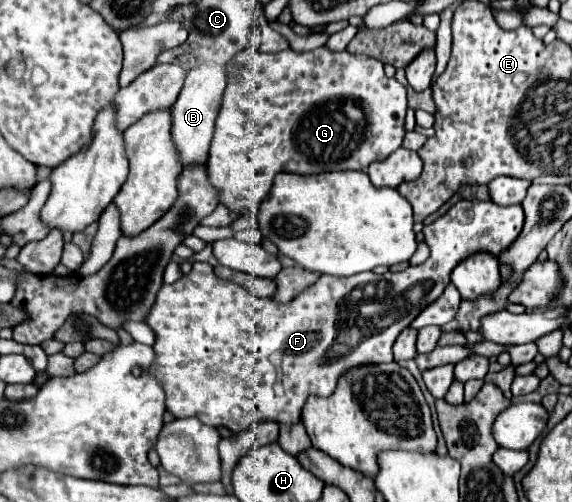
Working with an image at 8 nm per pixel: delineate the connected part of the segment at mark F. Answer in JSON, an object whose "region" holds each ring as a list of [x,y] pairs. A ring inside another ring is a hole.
{"region":[[[458,201],[442,217],[424,227],[430,257],[422,265],[408,267],[400,273],[388,271],[380,279],[374,273],[360,273],[352,277],[322,275],[288,305],[278,305],[272,299],[256,299],[236,283],[218,279],[208,263],[194,263],[188,275],[172,285],[162,285],[146,319],[146,323],[156,333],[156,361],[152,363],[152,373],[160,387],[164,387],[166,409],[176,419],[198,417],[210,427],[228,427],[232,433],[246,431],[250,425],[262,419],[276,423],[298,423],[306,397],[312,393],[322,397],[330,395],[338,377],[348,367],[392,363],[392,345],[396,337],[416,319],[424,307],[442,295],[444,287],[450,283],[450,273],[460,263],[460,259],[476,251],[490,251],[498,255],[518,237],[522,225],[524,211],[520,205],[500,207],[494,201]],[[378,283],[386,283],[382,293],[378,293]],[[342,325],[356,325],[360,329],[362,337],[354,349],[334,349]]]}

